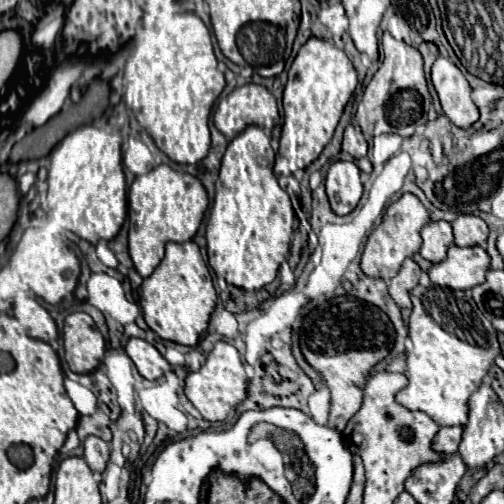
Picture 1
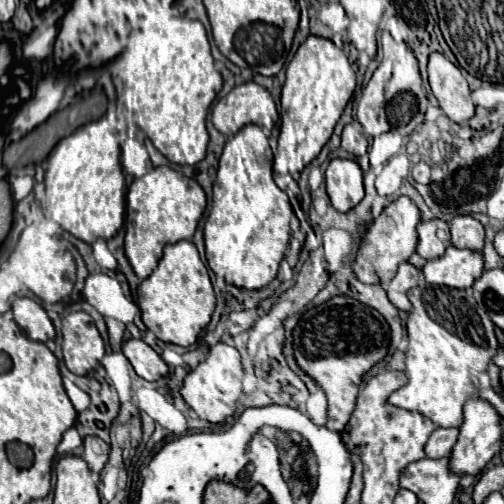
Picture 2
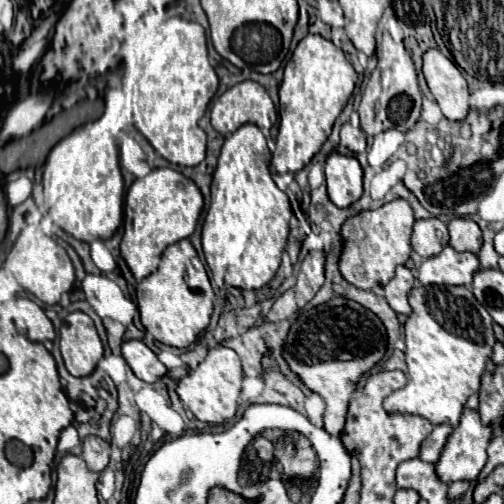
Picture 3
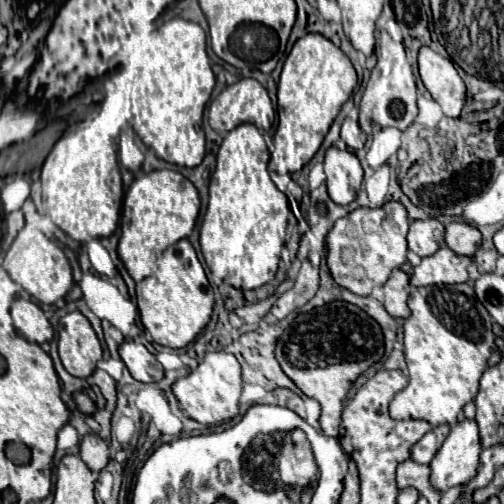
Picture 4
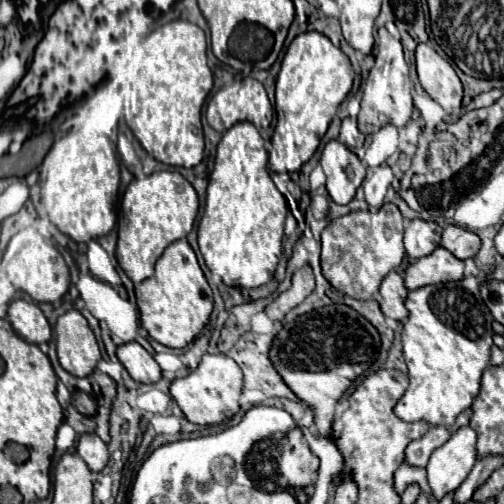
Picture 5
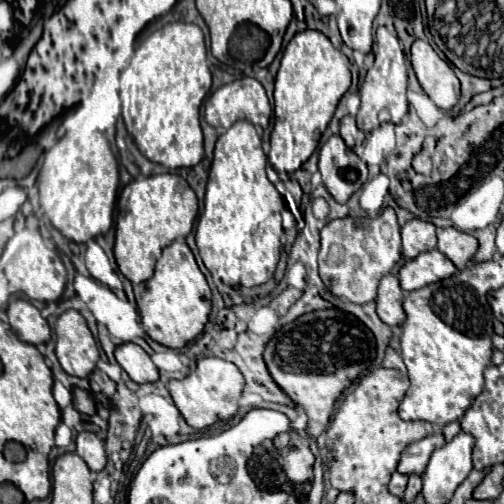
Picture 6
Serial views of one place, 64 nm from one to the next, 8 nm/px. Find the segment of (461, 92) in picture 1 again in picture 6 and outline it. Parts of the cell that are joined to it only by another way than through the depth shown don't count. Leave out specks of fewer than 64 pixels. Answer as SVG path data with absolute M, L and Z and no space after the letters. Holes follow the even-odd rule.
M416 40L412 44L410 60L424 92L440 108L454 108L460 98L460 82L450 64L444 62L426 40Z

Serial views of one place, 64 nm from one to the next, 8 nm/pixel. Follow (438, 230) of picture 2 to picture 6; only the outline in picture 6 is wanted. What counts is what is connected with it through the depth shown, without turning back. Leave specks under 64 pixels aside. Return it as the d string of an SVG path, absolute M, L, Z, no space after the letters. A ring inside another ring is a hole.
M410 220L402 226L402 254L404 258L416 258L422 252L436 248L436 226L424 220Z

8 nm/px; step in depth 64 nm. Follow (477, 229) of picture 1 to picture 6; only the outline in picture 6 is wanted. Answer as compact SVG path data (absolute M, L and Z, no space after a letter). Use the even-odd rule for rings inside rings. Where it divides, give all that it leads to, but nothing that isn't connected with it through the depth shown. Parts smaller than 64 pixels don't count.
M438 228L438 250L444 252L460 270L478 250L478 240L456 228Z

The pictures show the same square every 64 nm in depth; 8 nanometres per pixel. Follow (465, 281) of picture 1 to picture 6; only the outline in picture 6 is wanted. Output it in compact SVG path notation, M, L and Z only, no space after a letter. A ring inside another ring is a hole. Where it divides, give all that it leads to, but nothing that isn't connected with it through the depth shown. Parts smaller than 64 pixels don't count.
M430 250L420 254L414 260L408 260L400 270L400 286L402 290L418 290L432 282L440 282L448 276L454 276L458 268L448 260L440 250Z

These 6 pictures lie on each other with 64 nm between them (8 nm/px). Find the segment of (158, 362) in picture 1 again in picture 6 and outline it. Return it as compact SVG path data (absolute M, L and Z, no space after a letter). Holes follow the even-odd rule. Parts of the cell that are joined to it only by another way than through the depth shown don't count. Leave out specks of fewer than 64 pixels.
M128 342L128 344L118 346L116 348L116 360L126 370L126 374L138 384L158 380L158 368L154 366L150 356L138 344Z

